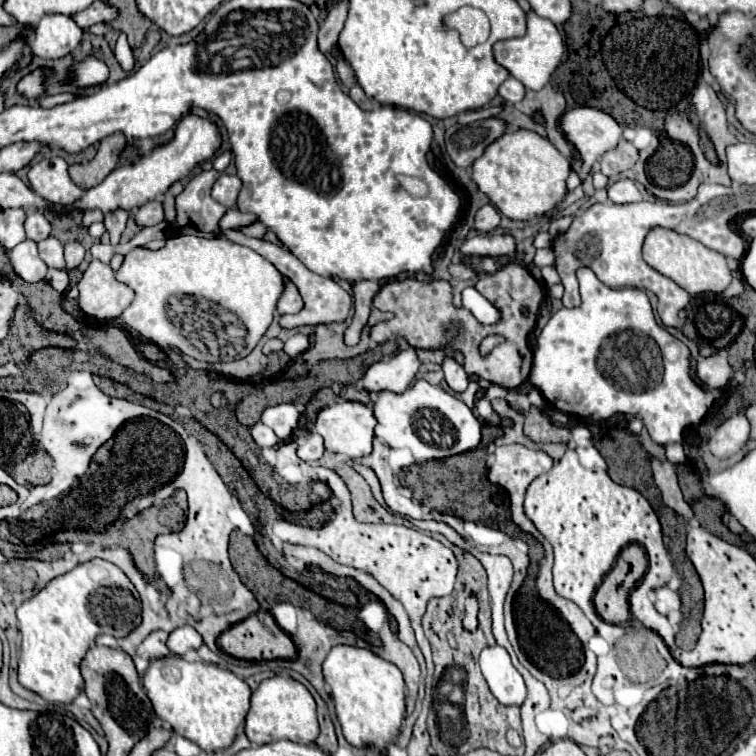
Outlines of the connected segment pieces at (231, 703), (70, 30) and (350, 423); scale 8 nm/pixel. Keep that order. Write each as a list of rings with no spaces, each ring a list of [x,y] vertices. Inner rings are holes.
[[[159,657],[153,659],[143,673],[143,687],[147,691],[147,697],[153,703],[157,717],[167,721],[175,733],[195,741],[203,751],[227,749],[235,739],[237,727],[245,723],[245,715],[249,711],[249,699],[251,699],[249,685],[227,669],[225,666],[227,662],[222,657],[219,659],[221,663],[203,661],[201,657],[199,661],[185,661],[181,657]]]
[[[47,13],[35,27],[35,35],[29,45],[37,57],[59,59],[71,53],[83,37],[83,29],[69,17],[61,13]]]
[[[339,399],[333,405],[319,411],[315,421],[315,431],[323,437],[324,446],[327,451],[347,455],[351,459],[359,459],[371,453],[371,441],[373,441],[373,429],[377,425],[375,413],[371,407],[355,401]]]

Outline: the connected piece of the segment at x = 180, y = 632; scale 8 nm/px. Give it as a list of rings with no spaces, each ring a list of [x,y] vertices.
[[[189,625],[177,627],[173,633],[169,633],[167,639],[167,647],[173,655],[185,655],[189,649],[199,649],[201,645],[203,645],[201,635]]]

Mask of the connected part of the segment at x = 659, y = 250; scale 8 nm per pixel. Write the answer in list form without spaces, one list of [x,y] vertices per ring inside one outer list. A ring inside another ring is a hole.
[[[655,227],[649,231],[649,235],[645,237],[643,243],[643,259],[657,269],[659,273],[663,273],[665,277],[673,279],[681,289],[685,289],[691,295],[697,293],[721,293],[729,287],[731,283],[731,271],[727,267],[727,261],[721,253],[707,249],[705,245],[701,245],[699,241],[675,233],[671,229],[663,229],[663,227]]]

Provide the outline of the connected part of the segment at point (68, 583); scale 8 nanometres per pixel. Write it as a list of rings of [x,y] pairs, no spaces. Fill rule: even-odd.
[[[91,559],[79,563],[75,569],[51,579],[37,595],[27,599],[17,609],[19,631],[23,635],[23,645],[19,653],[19,683],[41,695],[51,703],[71,703],[83,691],[83,679],[79,673],[79,663],[97,635],[109,633],[113,637],[125,637],[141,623],[141,601],[139,593],[129,581],[129,577],[113,563],[105,559]]]

